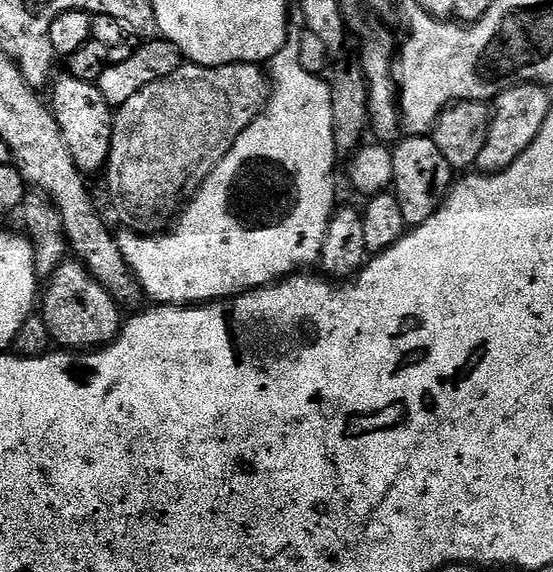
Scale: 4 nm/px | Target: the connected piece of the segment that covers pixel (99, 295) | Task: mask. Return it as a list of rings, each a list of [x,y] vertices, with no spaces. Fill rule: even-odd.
[[[66,258],[47,278],[39,296],[39,314],[47,322],[53,344],[61,350],[96,350],[121,333],[122,305],[76,258]]]

